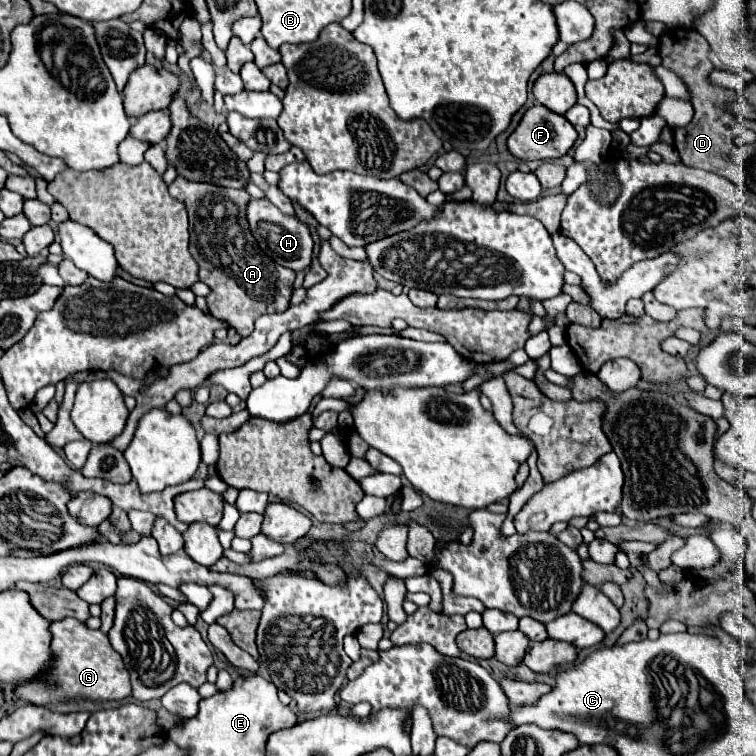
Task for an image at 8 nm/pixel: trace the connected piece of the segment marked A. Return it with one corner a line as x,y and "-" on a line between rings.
182,177
170,185
170,195
180,199
190,217
190,253
196,259
200,281
210,287
206,297
214,317
226,319
242,337
254,329
254,319
264,313
288,309
294,271
274,263
262,253
246,221
246,203
250,195
242,189
226,189
206,183
192,183

